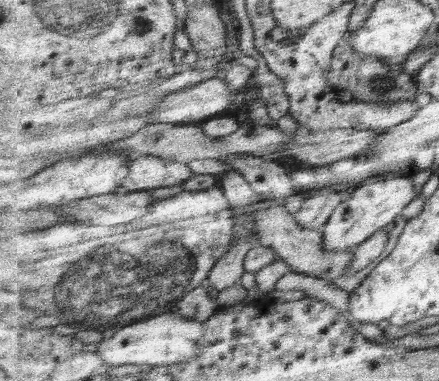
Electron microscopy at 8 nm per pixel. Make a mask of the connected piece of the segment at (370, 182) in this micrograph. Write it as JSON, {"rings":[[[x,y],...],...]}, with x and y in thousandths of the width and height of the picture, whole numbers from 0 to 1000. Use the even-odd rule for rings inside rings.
{"rings":[[[884,454],[845,465],[825,480],[809,486],[802,520],[777,535],[756,564],[754,577],[743,591],[743,654],[754,661],[786,661],[788,656],[809,659],[820,640],[838,633],[856,609],[866,609],[879,591],[897,585],[897,575],[907,575],[936,535],[948,530],[952,520],[961,520],[961,507],[952,507],[948,480],[934,454]]]}

